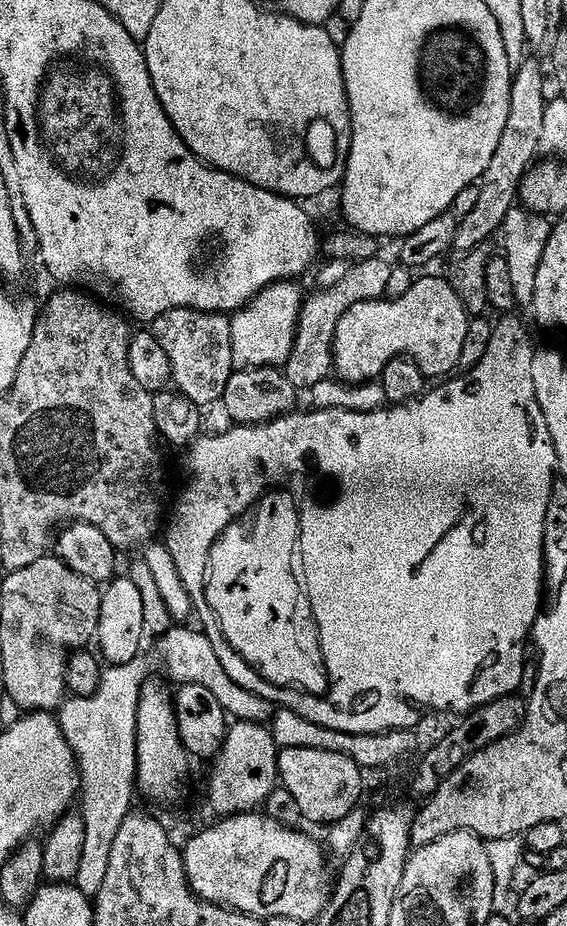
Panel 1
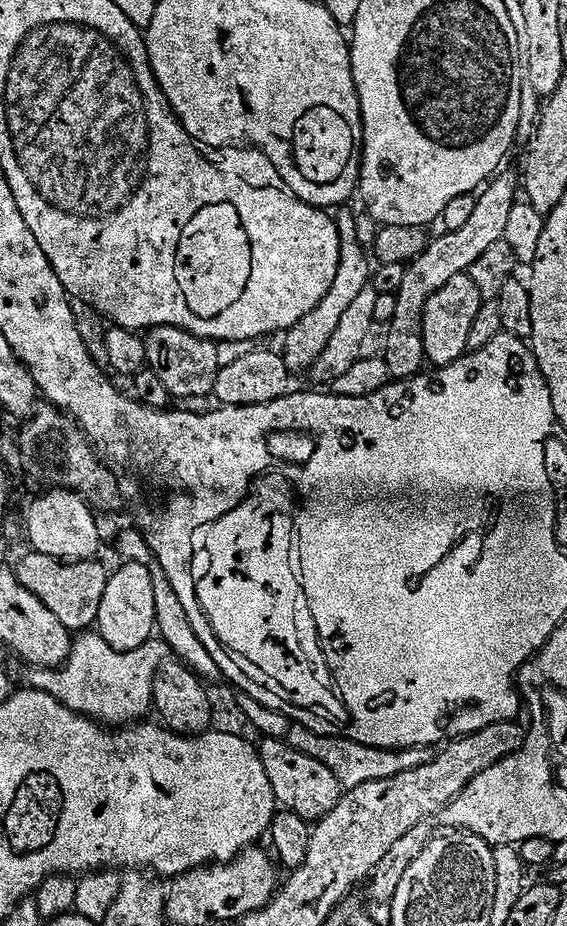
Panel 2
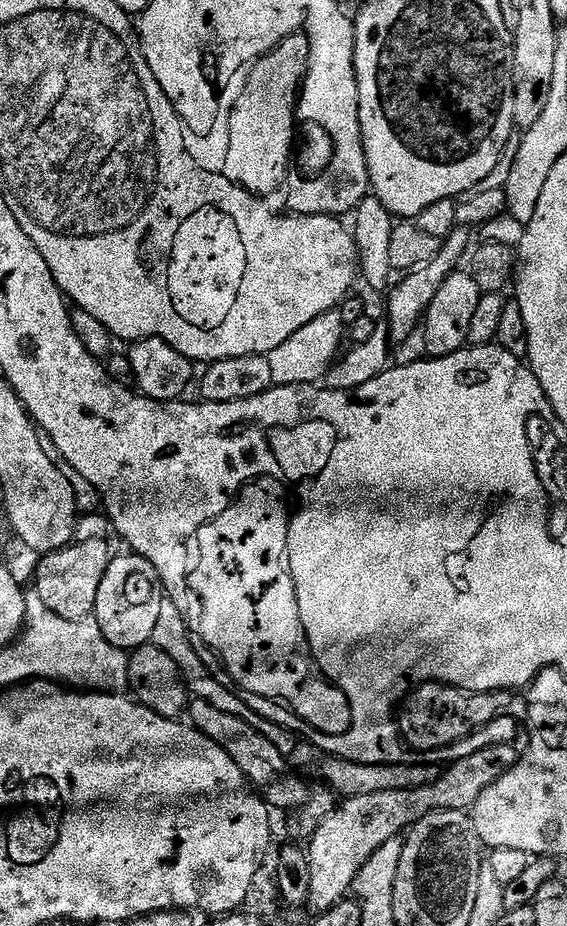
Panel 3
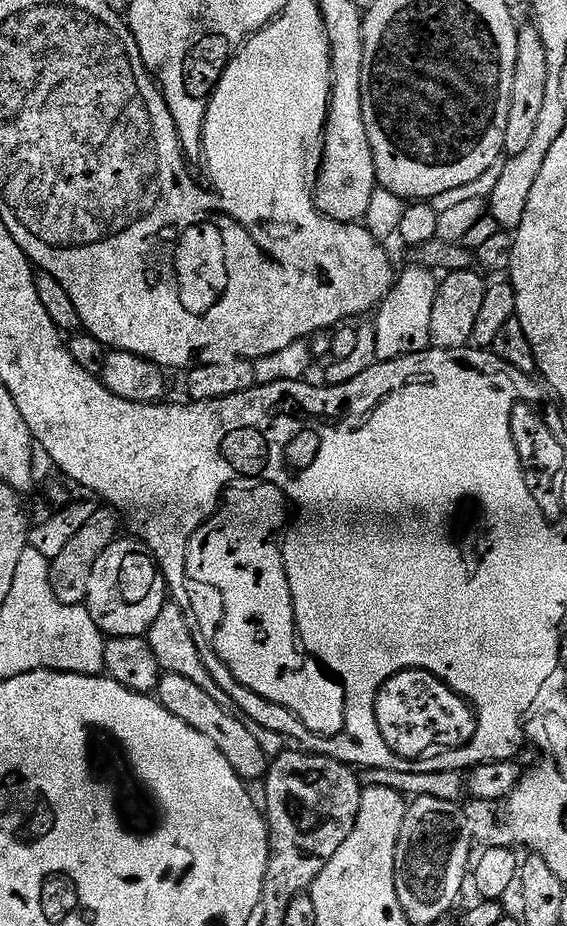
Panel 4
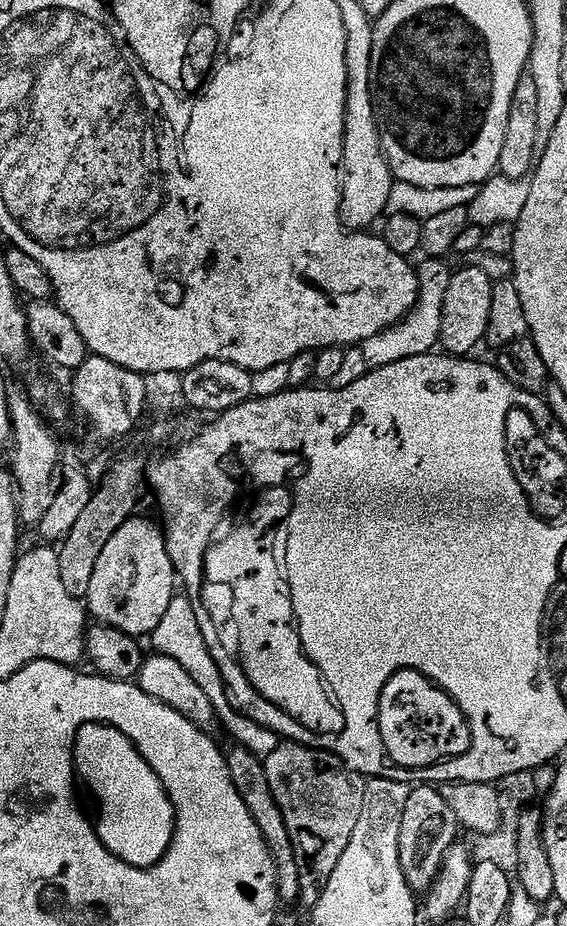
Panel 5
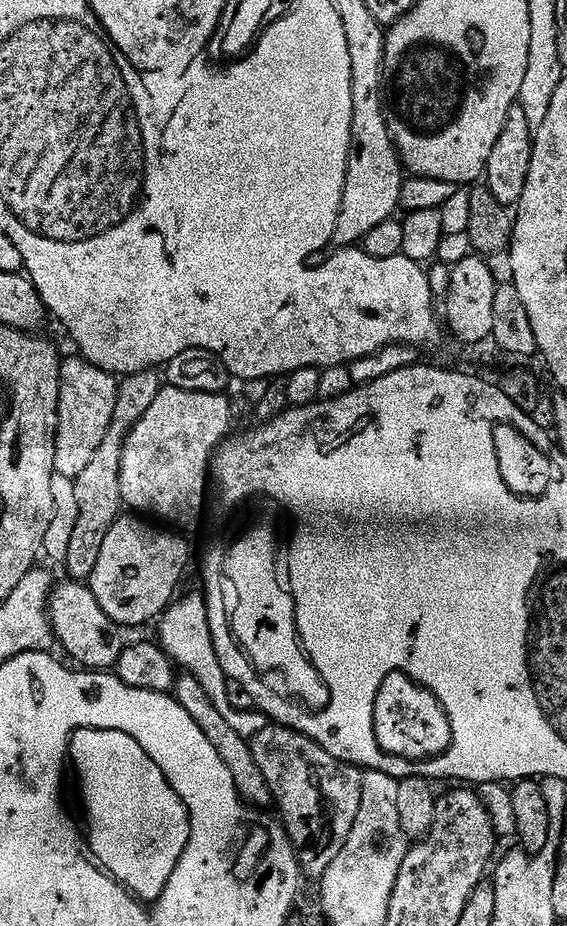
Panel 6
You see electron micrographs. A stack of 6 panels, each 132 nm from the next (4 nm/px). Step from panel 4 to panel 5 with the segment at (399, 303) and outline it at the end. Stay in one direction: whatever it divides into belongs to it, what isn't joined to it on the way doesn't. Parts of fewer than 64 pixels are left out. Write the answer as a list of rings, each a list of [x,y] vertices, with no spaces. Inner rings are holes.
[[[423,259],[423,263],[417,265],[416,277],[419,282],[419,296],[415,306],[394,326],[380,331],[370,339],[366,339],[360,345],[363,350],[363,358],[366,360],[369,369],[381,368],[382,366],[392,365],[394,362],[404,361],[406,358],[420,357],[429,355],[438,345],[440,340],[442,306],[445,305],[446,293],[450,288],[450,282],[454,275],[453,269],[450,270],[443,259]]]

